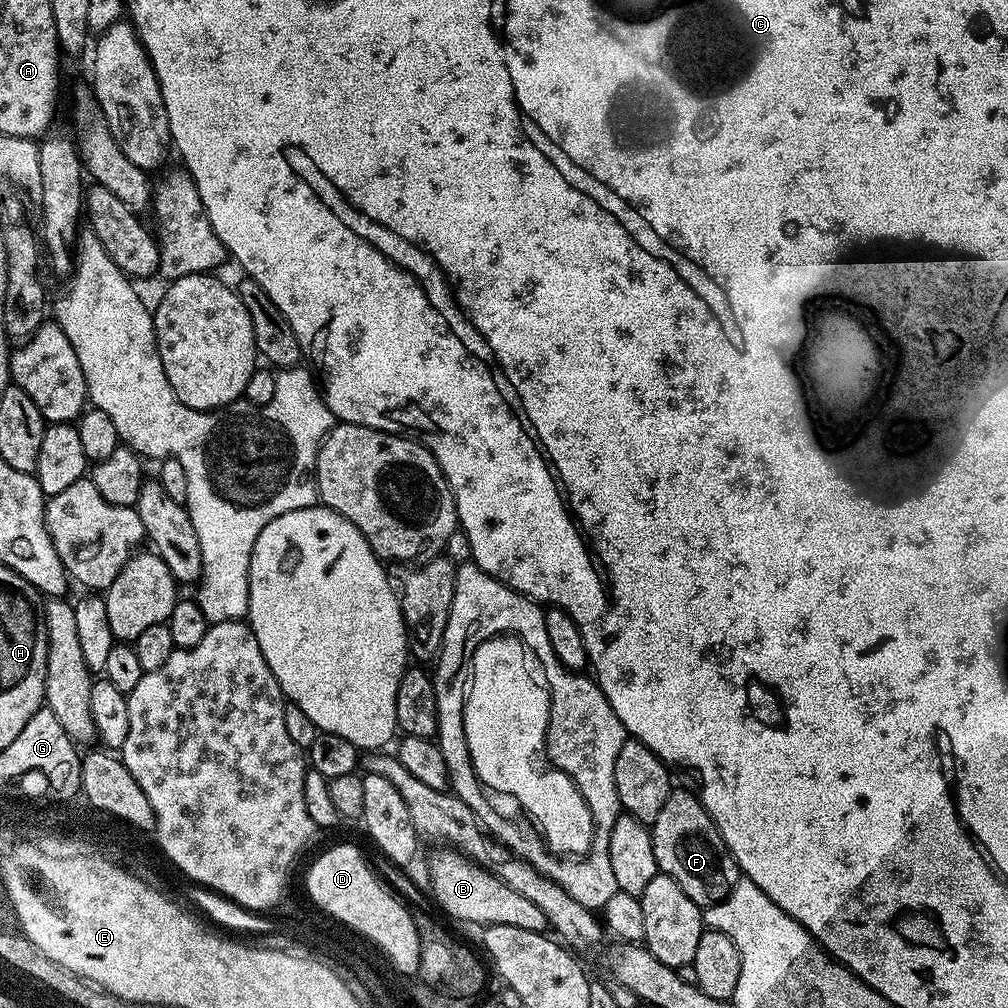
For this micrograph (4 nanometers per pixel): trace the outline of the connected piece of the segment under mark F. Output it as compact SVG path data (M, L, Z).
M672 791L666 798L666 806L662 806L658 818L650 825L650 831L657 869L665 876L674 877L678 886L686 890L686 898L693 900L702 910L723 905L728 895L734 890L734 886L742 878L742 873L738 862L730 854L718 826L702 806L699 795L695 791Z

